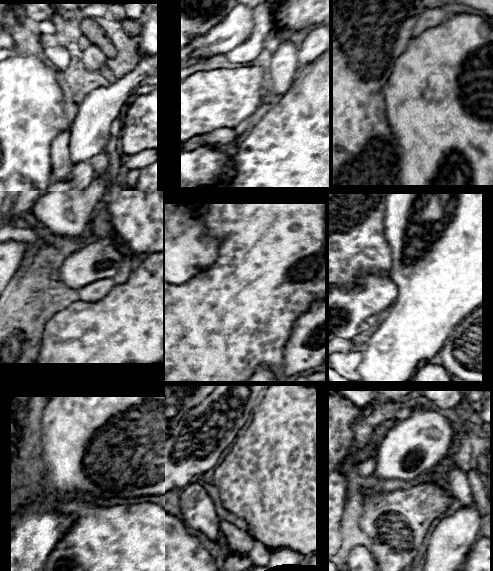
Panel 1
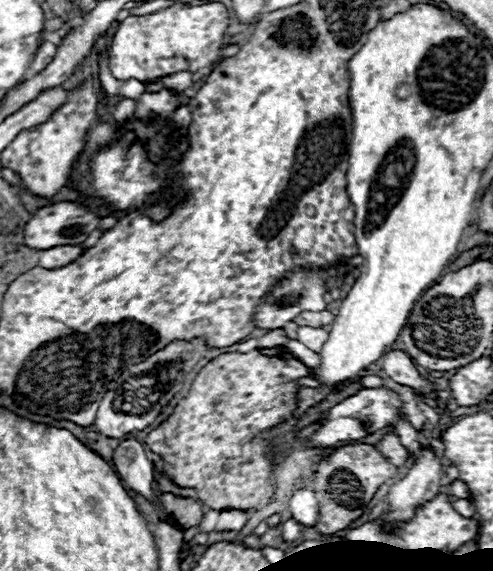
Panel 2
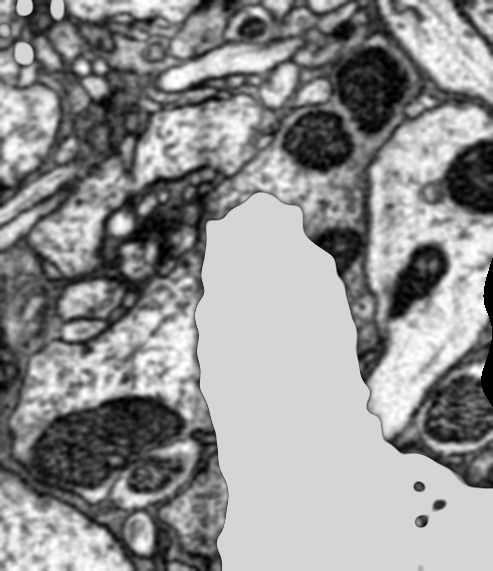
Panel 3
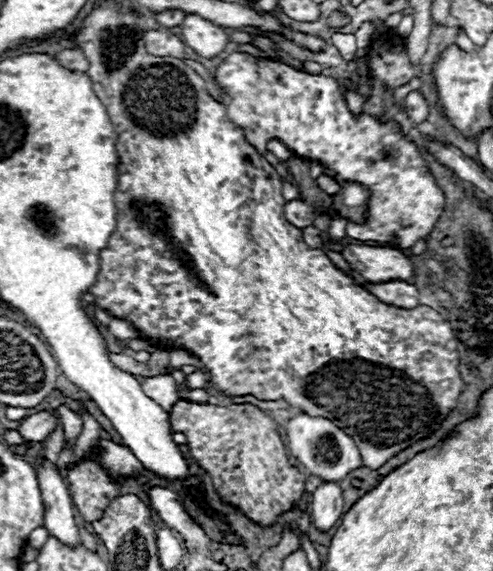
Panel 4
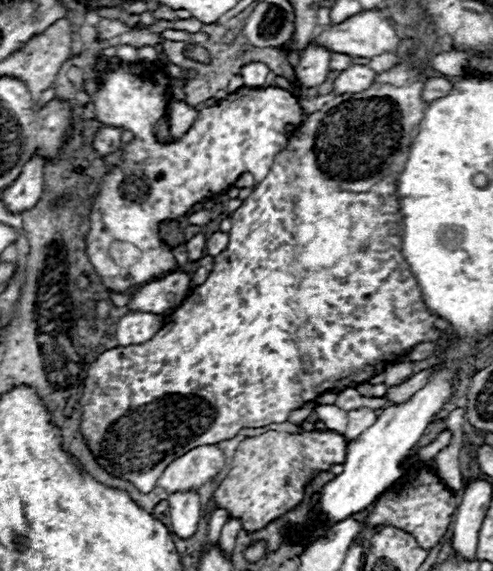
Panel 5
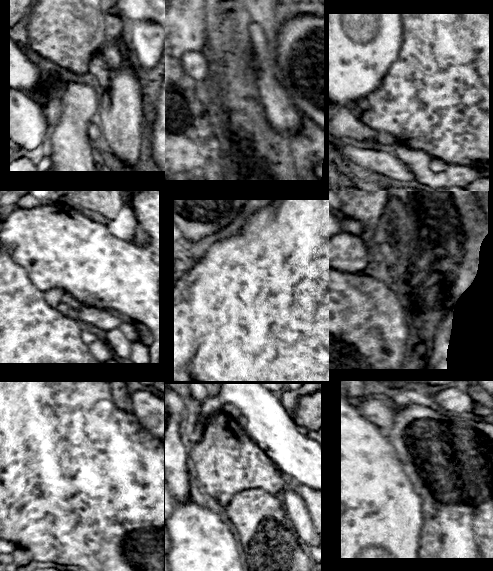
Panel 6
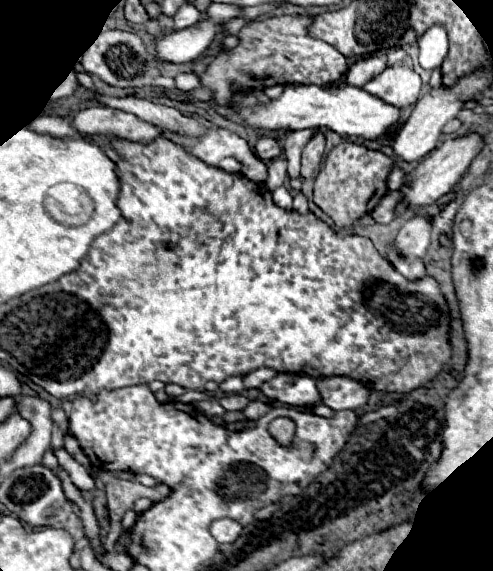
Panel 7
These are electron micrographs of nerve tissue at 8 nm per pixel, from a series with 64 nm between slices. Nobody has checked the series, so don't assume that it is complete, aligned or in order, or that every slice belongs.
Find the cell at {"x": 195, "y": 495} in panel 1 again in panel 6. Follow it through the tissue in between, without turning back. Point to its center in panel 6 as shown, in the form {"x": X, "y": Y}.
{"x": 148, "y": 39}

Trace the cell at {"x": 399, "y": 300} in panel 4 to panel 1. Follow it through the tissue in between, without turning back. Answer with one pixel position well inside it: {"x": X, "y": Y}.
{"x": 95, "y": 291}

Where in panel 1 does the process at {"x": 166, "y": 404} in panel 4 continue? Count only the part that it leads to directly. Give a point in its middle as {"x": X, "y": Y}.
{"x": 345, "y": 364}

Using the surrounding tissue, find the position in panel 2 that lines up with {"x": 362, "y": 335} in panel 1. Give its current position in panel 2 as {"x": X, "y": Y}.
{"x": 329, "y": 309}

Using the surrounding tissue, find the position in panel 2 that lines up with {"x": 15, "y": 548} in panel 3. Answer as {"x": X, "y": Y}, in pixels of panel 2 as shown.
{"x": 12, "y": 469}

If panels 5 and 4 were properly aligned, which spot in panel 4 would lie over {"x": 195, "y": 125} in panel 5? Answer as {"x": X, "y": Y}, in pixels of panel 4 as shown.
{"x": 334, "y": 90}

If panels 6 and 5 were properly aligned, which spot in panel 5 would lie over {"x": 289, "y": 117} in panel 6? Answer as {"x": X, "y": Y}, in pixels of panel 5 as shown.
{"x": 20, "y": 184}

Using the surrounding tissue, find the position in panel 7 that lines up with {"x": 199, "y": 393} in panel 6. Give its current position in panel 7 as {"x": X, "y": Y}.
{"x": 207, "y": 75}

